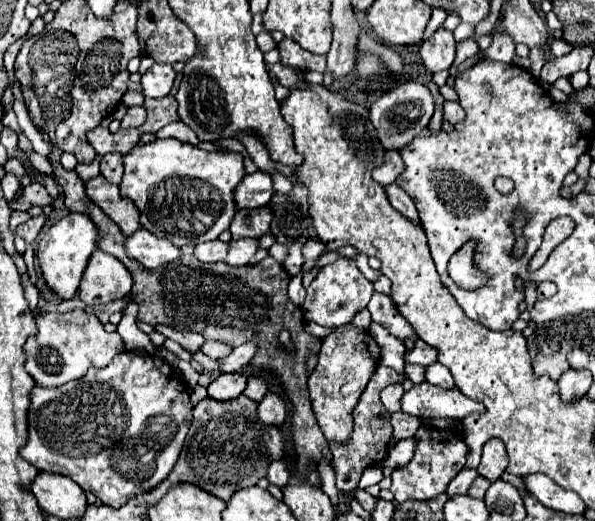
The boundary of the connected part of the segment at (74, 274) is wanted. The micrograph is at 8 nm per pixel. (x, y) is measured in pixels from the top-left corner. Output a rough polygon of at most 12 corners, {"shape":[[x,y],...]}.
{"shape":[[70,212],[38,242],[46,284],[68,300],[78,292],[100,232]]}

